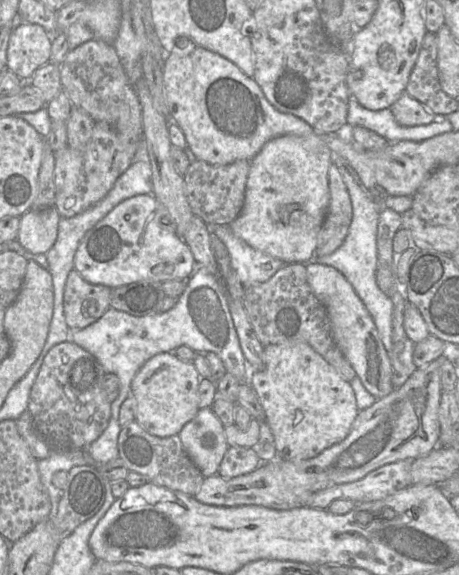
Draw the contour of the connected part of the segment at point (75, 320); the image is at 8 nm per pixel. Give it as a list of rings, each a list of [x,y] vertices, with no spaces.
[[[73,269],[67,277],[63,308],[71,329],[83,329],[96,322],[110,308],[112,288],[91,284]]]

